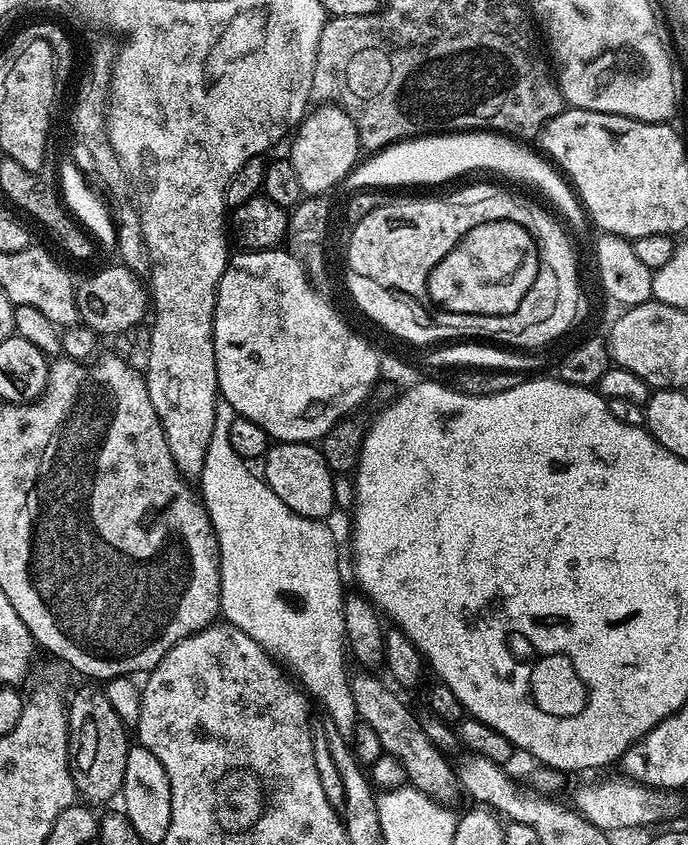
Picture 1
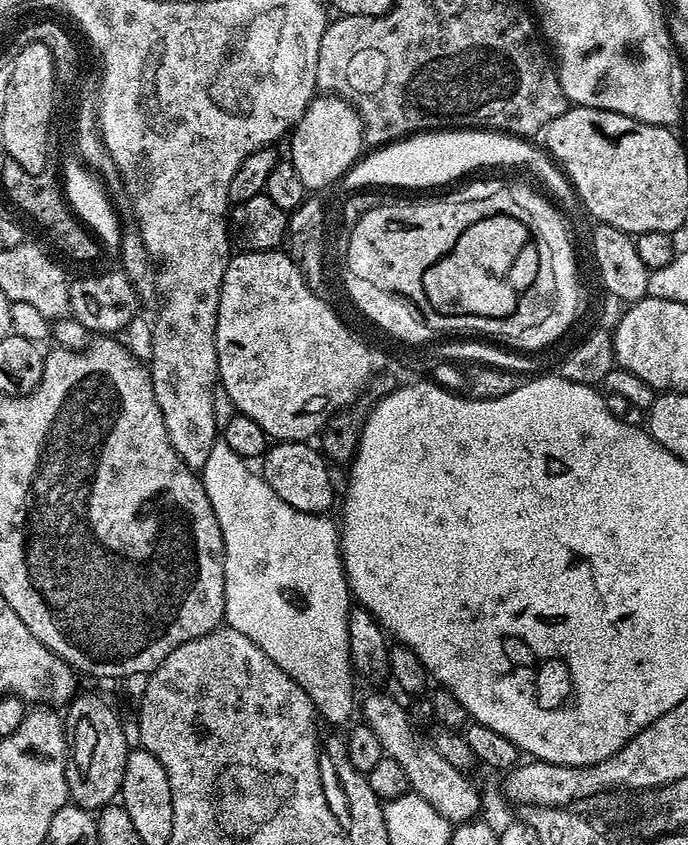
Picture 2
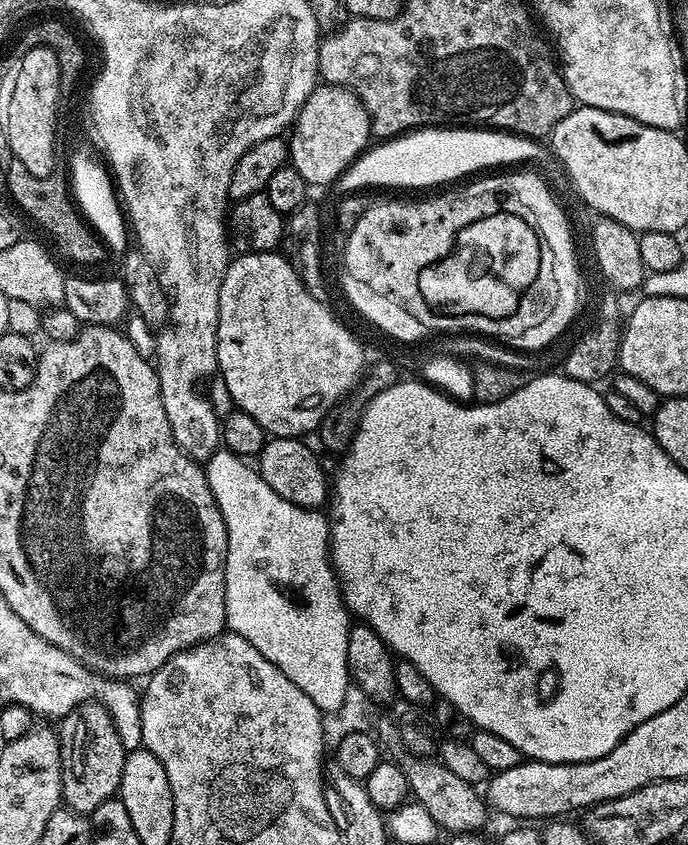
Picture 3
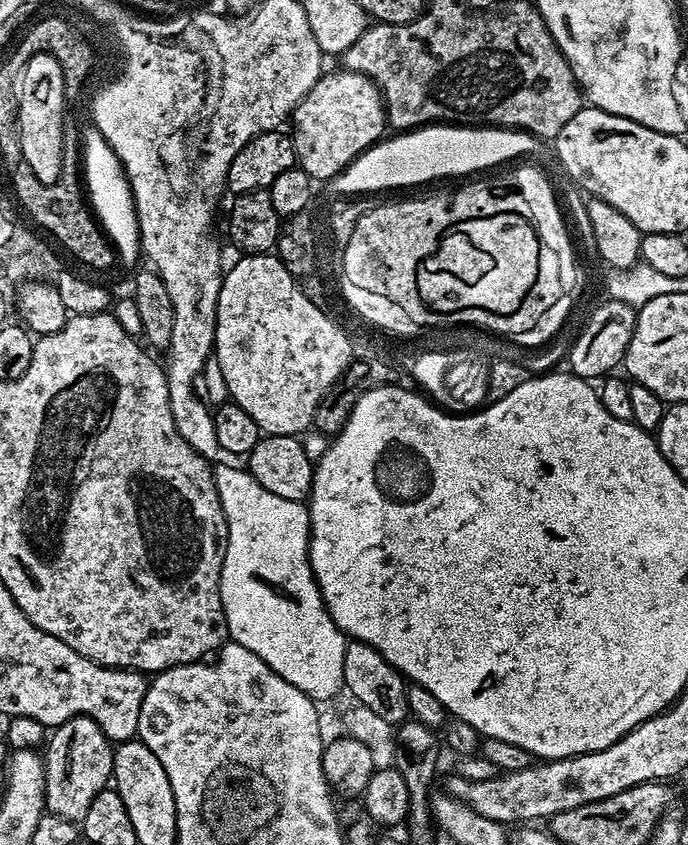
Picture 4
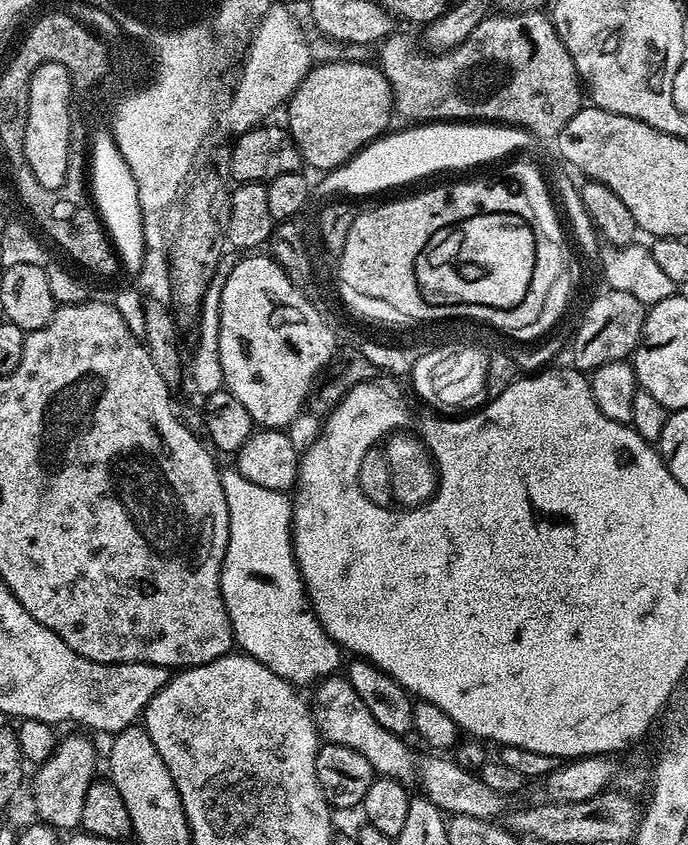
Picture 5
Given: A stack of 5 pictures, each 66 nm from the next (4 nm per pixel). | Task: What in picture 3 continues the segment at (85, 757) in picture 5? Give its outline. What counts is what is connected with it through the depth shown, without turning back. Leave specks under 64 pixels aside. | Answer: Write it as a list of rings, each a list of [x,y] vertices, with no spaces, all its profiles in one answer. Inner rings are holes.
[[[92,701],[80,704],[59,724],[61,799],[65,807],[90,816],[119,791],[128,750],[122,746],[109,712],[100,704]]]

